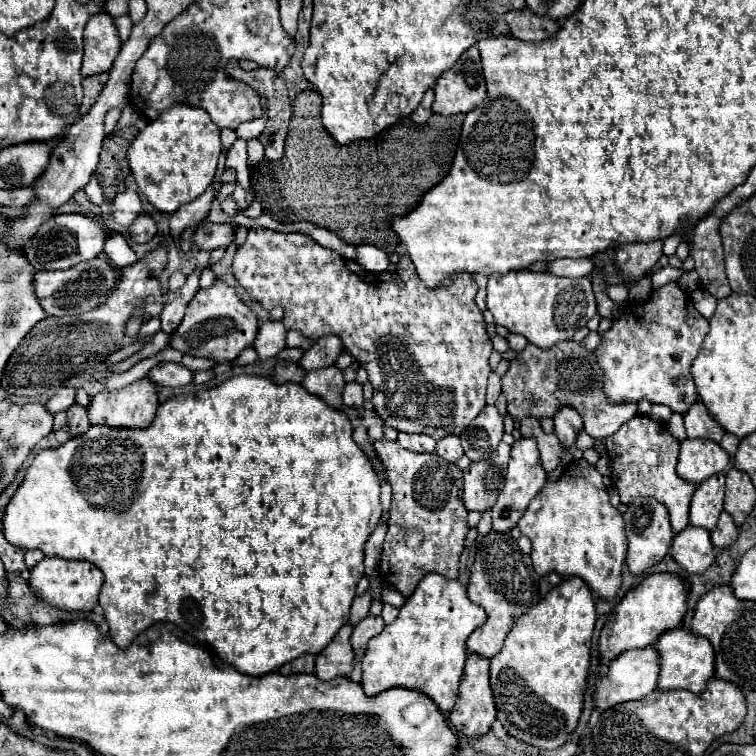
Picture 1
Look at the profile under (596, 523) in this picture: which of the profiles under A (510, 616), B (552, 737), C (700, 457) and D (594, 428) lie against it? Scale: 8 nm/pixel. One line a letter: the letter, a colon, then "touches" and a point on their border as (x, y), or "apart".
A: touches (533, 566)
B: touches (584, 582)
C: apart
D: apart

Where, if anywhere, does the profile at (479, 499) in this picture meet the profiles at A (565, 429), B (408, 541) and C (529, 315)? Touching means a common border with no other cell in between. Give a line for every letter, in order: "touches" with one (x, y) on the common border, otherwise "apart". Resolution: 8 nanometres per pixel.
A: apart
B: touches (462, 493)
C: apart

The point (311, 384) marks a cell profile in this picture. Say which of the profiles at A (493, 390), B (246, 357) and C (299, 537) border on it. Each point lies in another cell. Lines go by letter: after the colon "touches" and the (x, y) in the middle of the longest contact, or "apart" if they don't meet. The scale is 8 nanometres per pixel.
A: apart
B: apart
C: touches (319, 397)

